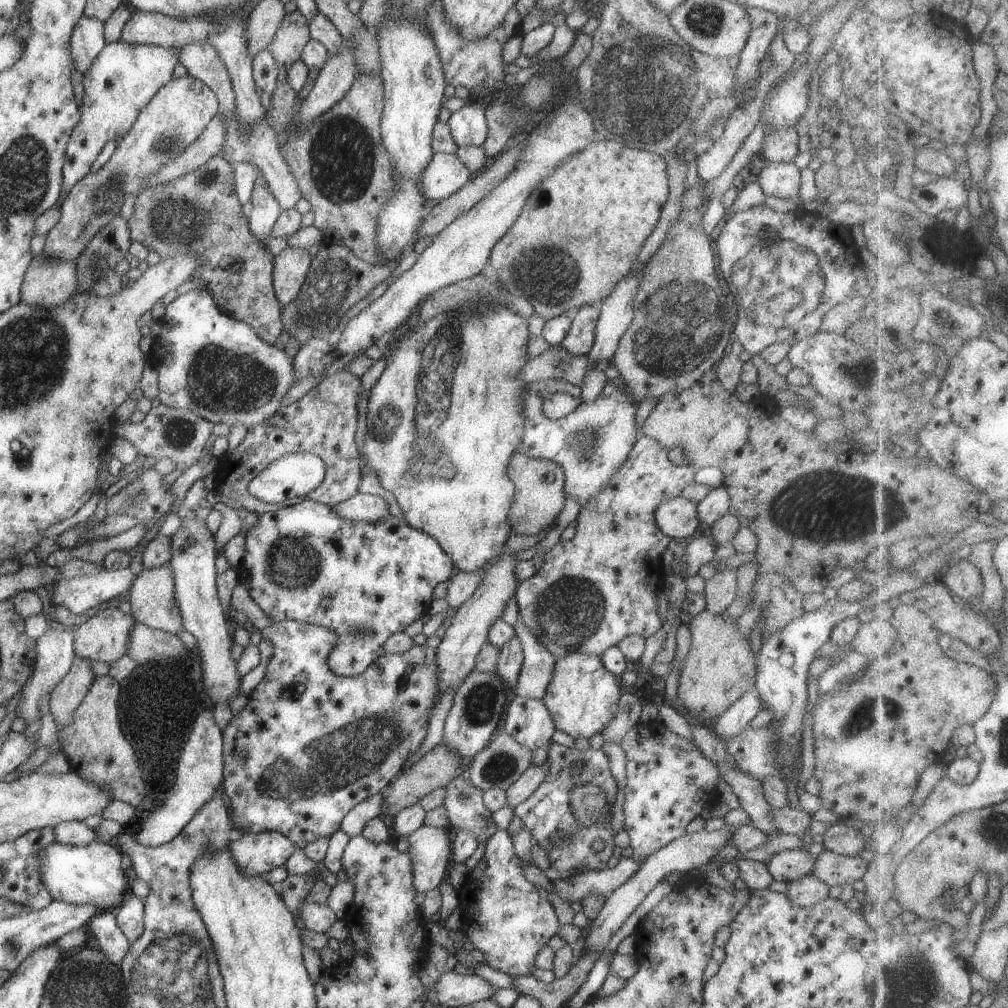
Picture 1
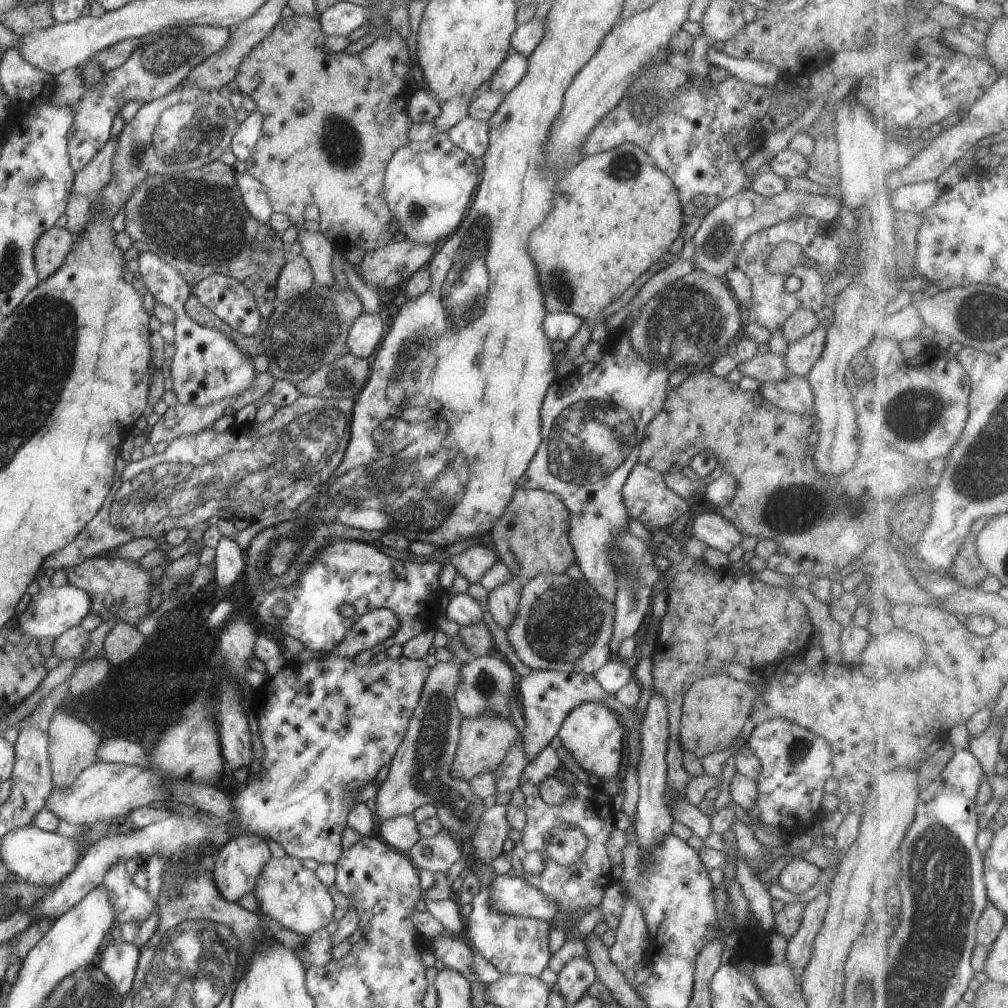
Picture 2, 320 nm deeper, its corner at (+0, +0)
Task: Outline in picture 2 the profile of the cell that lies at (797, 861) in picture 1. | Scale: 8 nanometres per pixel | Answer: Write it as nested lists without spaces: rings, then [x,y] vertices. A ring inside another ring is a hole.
[[[796,857],[783,868],[776,880],[784,890],[802,894],[819,879],[823,879],[821,869],[806,859]]]

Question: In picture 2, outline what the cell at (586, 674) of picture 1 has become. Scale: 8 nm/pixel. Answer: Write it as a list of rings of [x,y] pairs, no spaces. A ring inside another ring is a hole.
[[[583,702],[566,716],[557,735],[562,746],[572,754],[585,772],[600,781],[598,787],[604,787],[606,783],[613,781],[618,783],[618,774],[622,768],[624,727],[615,712],[600,702]]]

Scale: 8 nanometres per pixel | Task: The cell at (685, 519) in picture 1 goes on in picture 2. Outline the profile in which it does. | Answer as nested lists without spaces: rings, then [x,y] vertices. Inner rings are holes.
[[[714,512],[693,515],[687,534],[697,536],[707,547],[722,551],[727,555],[744,538],[742,531],[739,532],[731,522]]]

